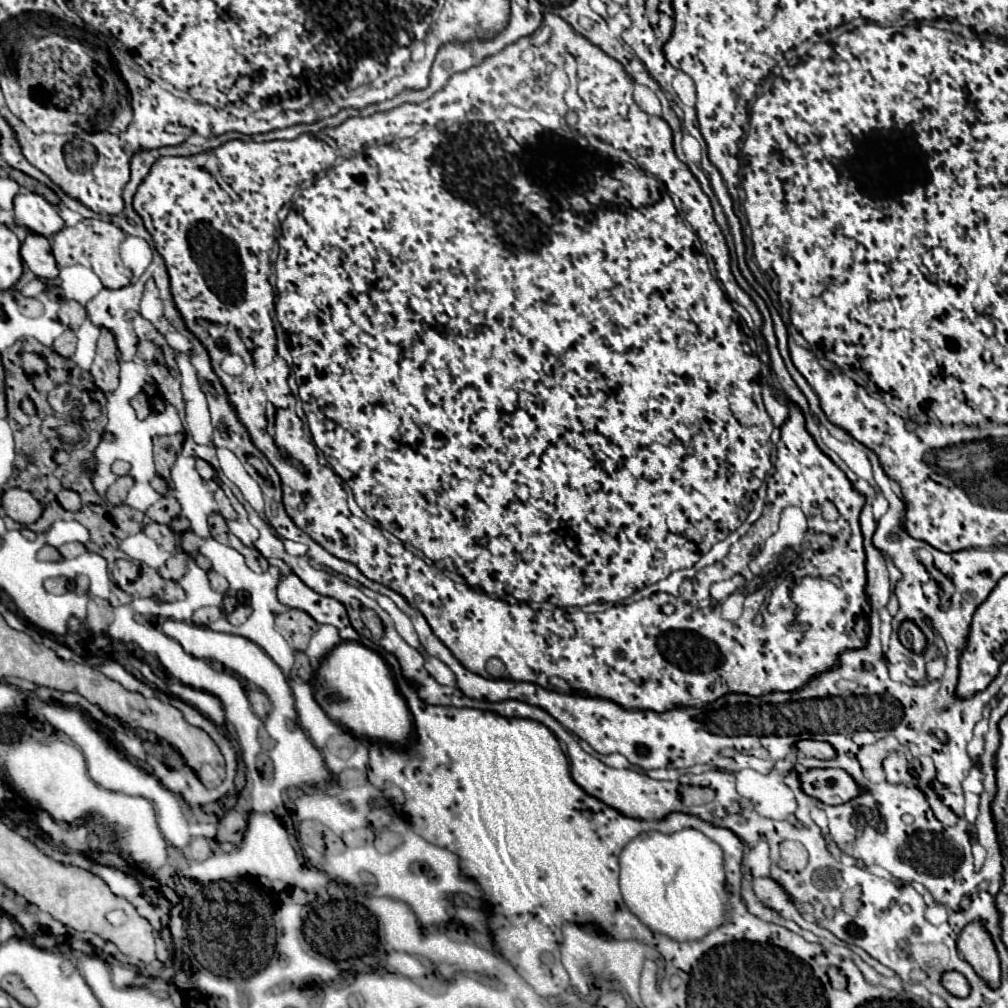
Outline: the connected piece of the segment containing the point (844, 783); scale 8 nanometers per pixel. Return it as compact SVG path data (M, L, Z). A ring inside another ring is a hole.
M826 768L826 770L806 770L800 774L802 790L830 806L846 804L854 796L862 794L862 786L844 770Z

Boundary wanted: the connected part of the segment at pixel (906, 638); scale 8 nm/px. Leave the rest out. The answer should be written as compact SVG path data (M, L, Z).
M902 622L898 634L900 634L900 642L908 650L912 650L916 654L922 654L926 650L926 644L928 644L926 642L926 636L922 634L922 630L914 622Z

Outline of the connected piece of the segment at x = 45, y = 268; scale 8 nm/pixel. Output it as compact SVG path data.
M28 232L26 240L22 242L20 256L26 262L26 266L40 278L56 278L58 276L58 266L52 256L52 246L48 238Z

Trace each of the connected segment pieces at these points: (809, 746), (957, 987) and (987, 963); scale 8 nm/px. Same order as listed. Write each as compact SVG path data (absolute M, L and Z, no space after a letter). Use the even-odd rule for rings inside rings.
M802 740L796 744L798 752L806 754L806 756L814 756L820 760L830 760L834 758L834 748L826 742L816 742L816 740Z
M946 972L946 974L942 976L942 984L944 984L944 988L946 988L950 994L954 994L954 996L964 998L964 996L970 994L970 984L968 984L968 980L966 980L960 972Z
M974 920L964 928L964 932L958 938L958 950L992 988L1000 984L998 952L982 920Z

